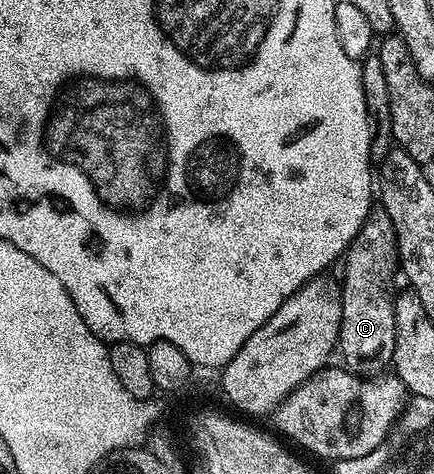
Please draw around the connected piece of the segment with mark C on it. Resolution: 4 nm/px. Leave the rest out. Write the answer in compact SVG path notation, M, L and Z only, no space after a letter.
M373 209L368 212L368 219L358 233L353 237L351 245L343 256L344 283L340 287L340 304L342 305L342 321L340 322L340 341L338 355L341 355L343 366L353 375L375 377L387 372L392 367L394 357L394 341L396 326L394 325L394 290L392 278L398 275L398 252L396 249L396 230L390 217L383 209Z

